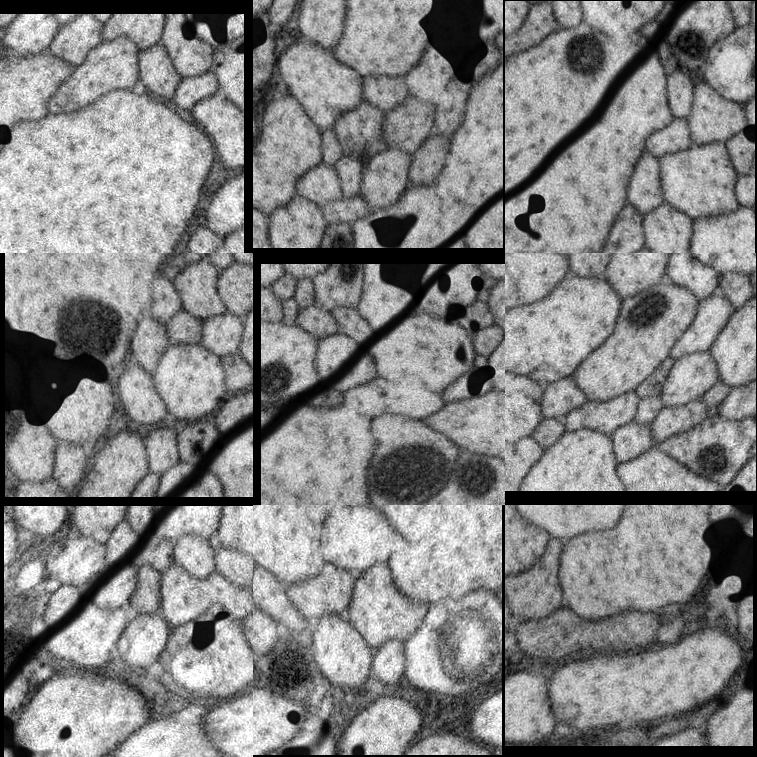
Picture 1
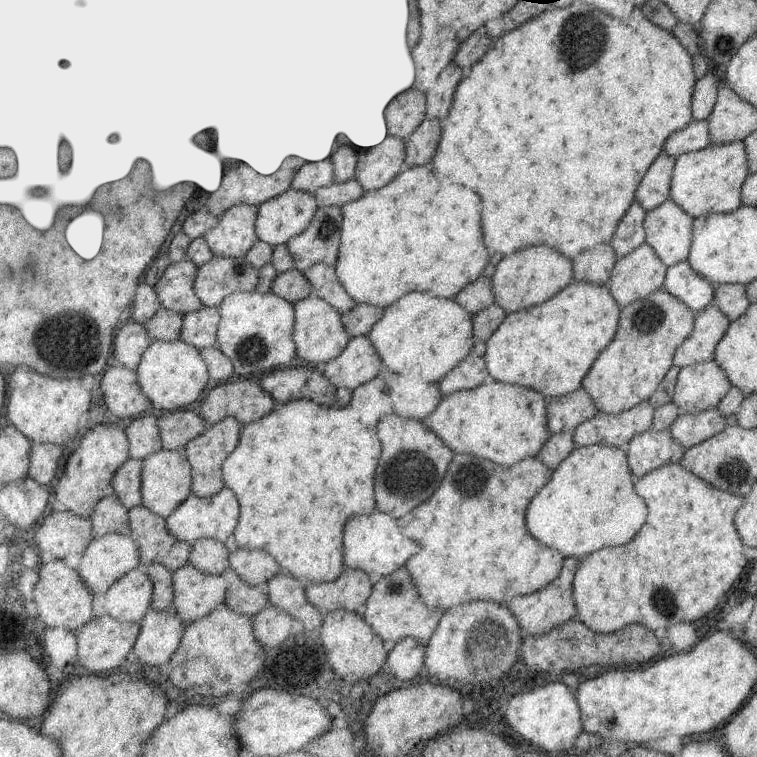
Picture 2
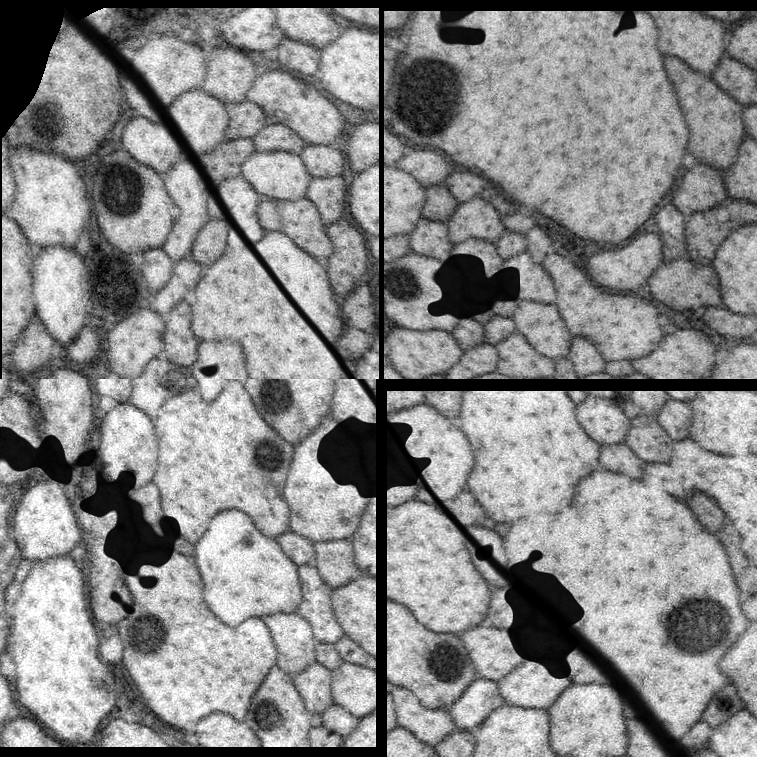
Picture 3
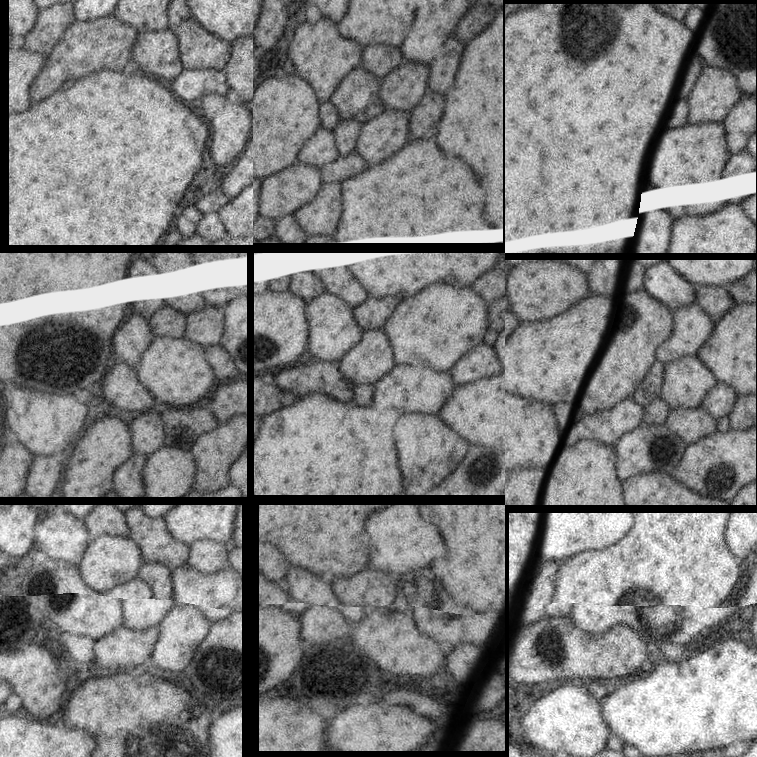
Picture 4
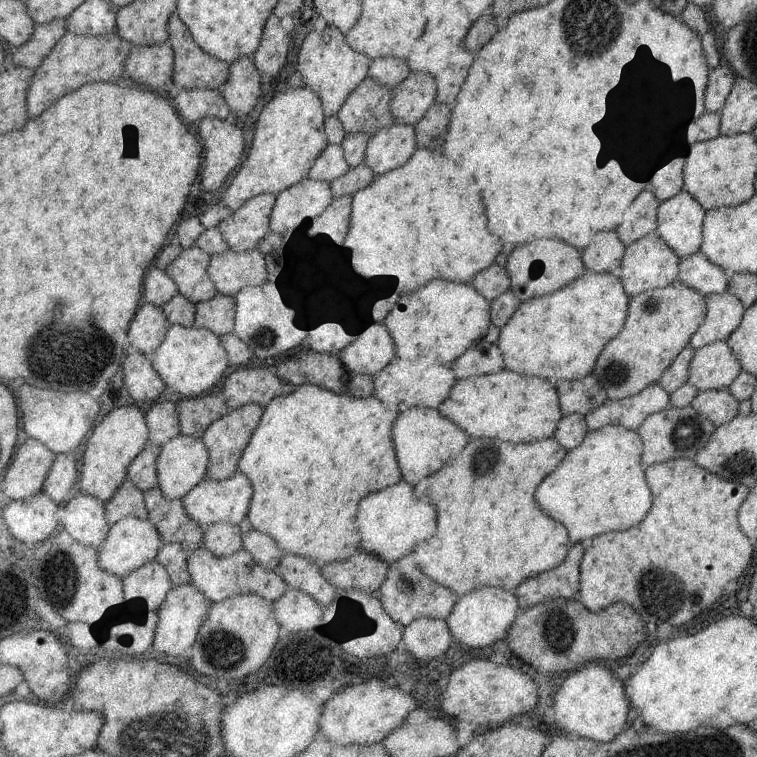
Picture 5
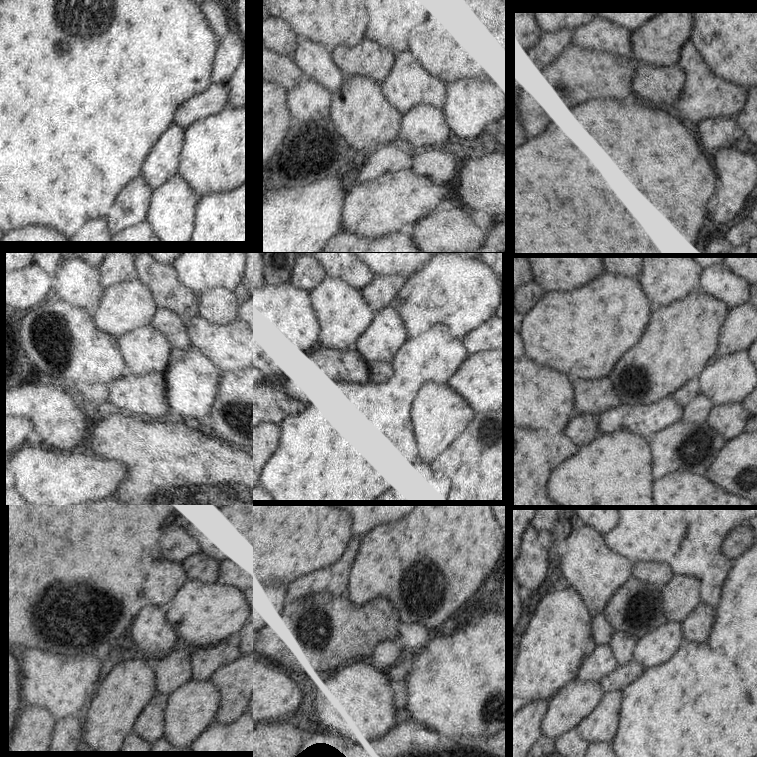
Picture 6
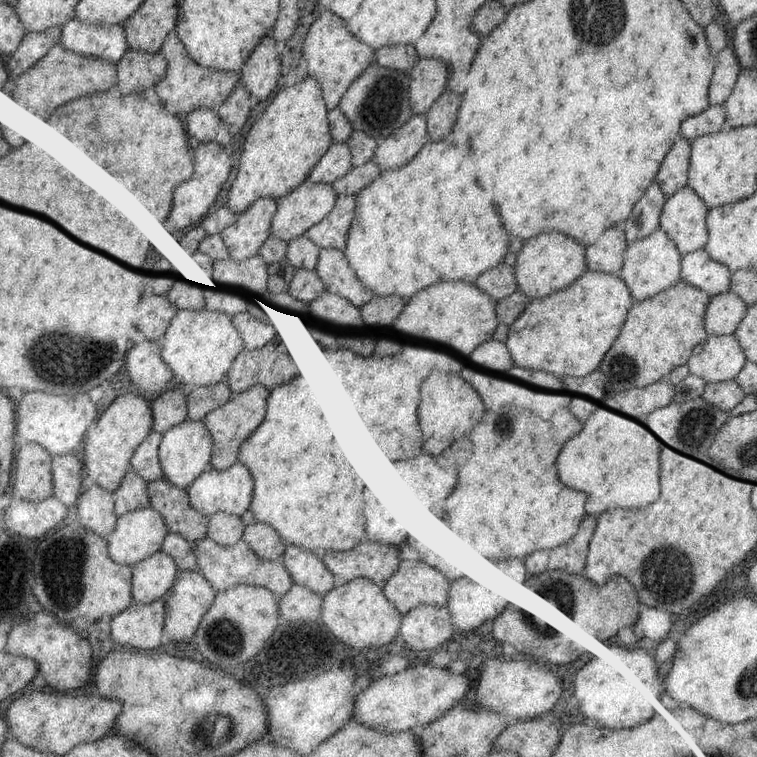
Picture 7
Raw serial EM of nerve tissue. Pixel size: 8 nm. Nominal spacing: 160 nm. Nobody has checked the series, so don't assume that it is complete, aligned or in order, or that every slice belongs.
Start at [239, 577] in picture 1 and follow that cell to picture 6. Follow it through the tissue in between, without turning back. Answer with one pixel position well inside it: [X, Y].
[276, 34]

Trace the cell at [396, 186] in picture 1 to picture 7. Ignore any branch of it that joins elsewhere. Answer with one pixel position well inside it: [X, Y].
[400, 148]

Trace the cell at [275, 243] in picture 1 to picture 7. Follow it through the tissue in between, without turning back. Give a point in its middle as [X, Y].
[307, 204]

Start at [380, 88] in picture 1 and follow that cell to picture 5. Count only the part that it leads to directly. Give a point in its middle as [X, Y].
[389, 71]

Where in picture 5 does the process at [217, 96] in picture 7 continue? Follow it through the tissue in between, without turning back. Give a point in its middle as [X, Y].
[195, 69]

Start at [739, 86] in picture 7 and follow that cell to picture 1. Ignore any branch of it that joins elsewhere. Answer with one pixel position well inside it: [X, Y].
[715, 119]

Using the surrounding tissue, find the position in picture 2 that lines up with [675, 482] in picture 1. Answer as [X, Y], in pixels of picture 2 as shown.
[697, 498]

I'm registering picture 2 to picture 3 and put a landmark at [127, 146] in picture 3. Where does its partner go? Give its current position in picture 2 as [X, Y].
[169, 657]

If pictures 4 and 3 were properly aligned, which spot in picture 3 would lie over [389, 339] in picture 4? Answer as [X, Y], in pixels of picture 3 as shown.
[418, 413]

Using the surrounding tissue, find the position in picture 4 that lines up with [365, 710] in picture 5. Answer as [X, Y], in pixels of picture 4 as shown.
[410, 724]

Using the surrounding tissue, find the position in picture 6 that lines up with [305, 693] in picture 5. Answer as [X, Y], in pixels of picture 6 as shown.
[305, 196]

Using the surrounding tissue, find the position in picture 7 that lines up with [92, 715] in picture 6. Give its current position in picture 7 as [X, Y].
[87, 453]

